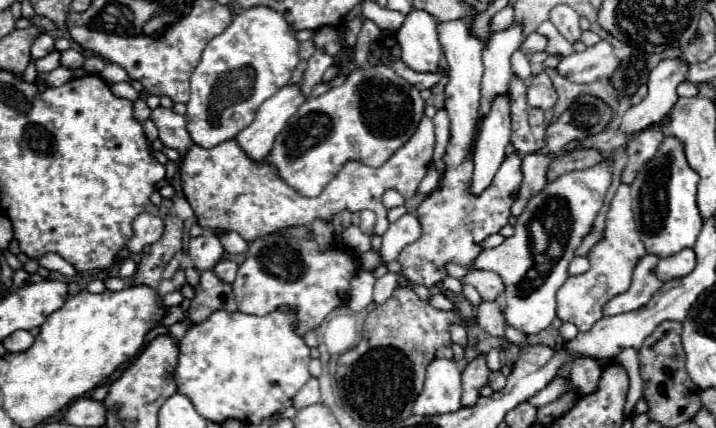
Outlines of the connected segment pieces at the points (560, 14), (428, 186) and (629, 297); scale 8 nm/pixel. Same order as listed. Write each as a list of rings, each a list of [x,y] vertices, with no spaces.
[[[558,5],[550,11],[550,21],[556,25],[556,29],[570,41],[576,43],[580,39],[580,27],[578,27],[578,13],[568,5]]]
[[[432,165],[430,167],[430,171],[428,171],[428,175],[422,179],[422,183],[418,185],[418,195],[428,195],[434,187],[436,187],[436,183],[438,183],[438,171],[436,171],[436,167]]]
[[[644,255],[636,265],[632,287],[626,293],[622,293],[622,295],[614,297],[612,301],[608,301],[604,305],[604,315],[630,313],[630,311],[636,311],[636,309],[644,307],[652,299],[652,295],[664,285],[654,273],[656,263],[658,263],[658,257]]]

